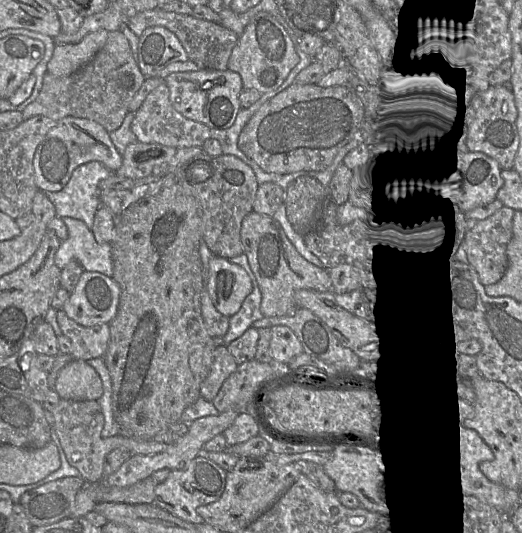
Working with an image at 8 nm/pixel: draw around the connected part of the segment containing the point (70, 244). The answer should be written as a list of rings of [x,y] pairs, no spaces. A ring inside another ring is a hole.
[[[70,217],[61,218],[68,230],[68,237],[62,241],[58,250],[55,253],[55,265],[62,269],[71,260],[76,260],[85,271],[96,271],[106,276],[112,277],[113,274],[113,261],[111,244],[98,243],[92,231],[81,221]]]

